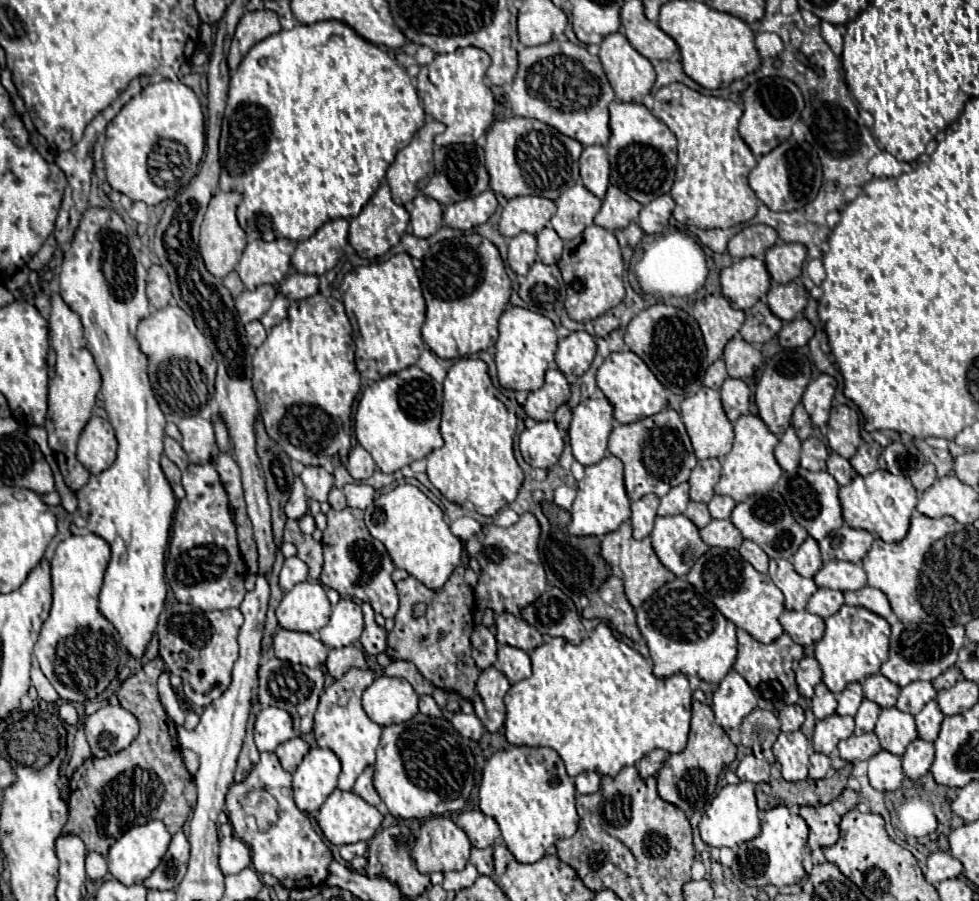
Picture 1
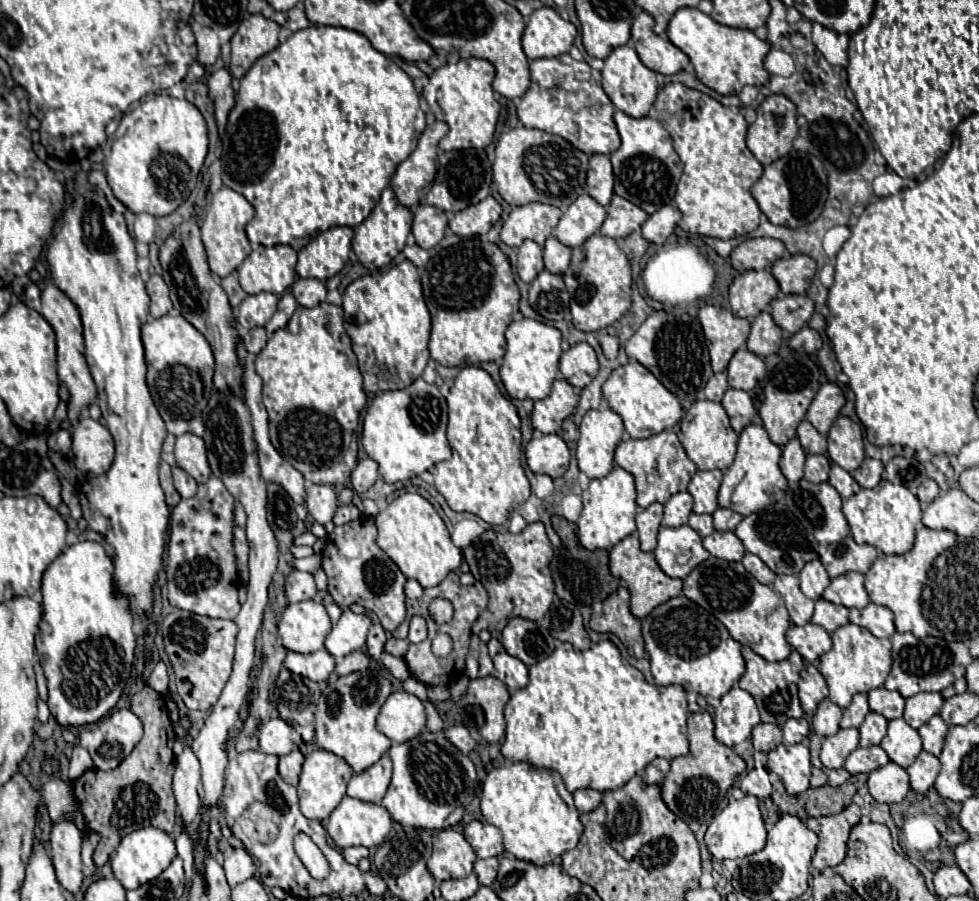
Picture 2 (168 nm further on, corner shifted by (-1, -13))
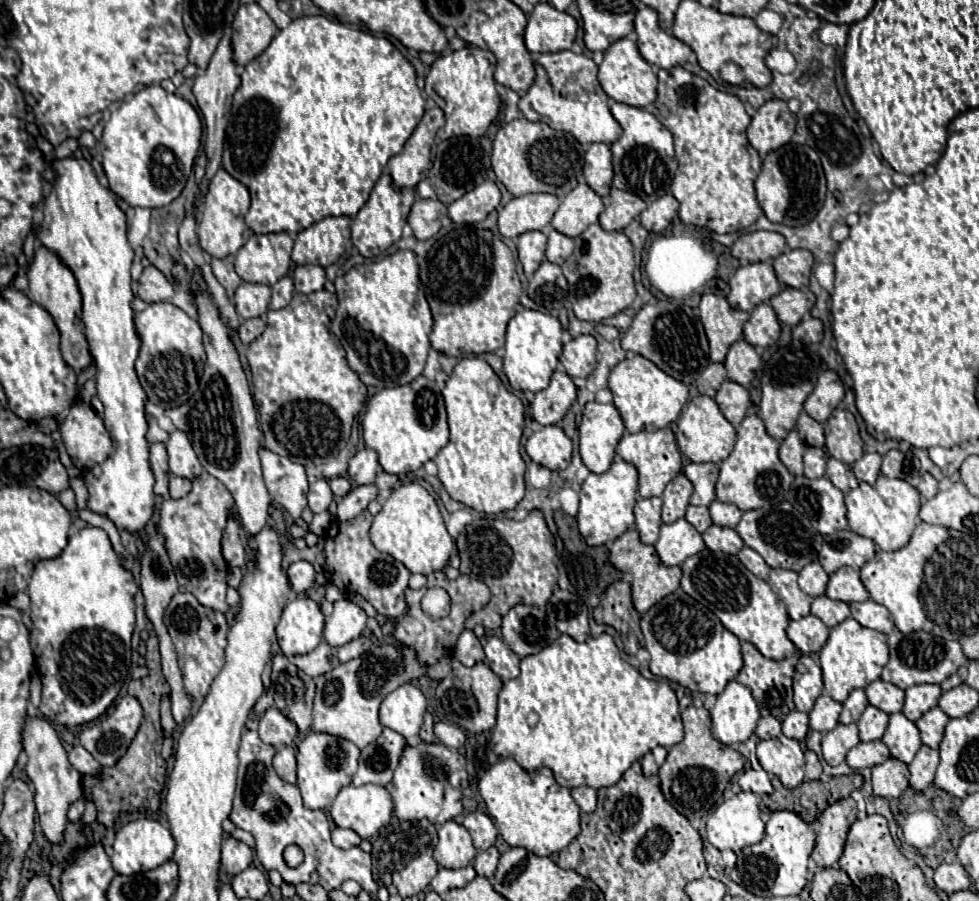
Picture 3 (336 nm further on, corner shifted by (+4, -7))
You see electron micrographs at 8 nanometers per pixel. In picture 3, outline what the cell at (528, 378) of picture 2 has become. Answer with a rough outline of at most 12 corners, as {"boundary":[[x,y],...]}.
{"boundary":[[520,308],[509,320],[503,372],[515,390],[549,386],[561,324]]}

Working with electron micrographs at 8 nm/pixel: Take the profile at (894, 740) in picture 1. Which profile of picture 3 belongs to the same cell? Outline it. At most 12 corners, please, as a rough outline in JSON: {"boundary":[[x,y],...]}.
{"boundary":[[901,712],[889,716],[881,740],[909,764],[921,748],[917,726]]}

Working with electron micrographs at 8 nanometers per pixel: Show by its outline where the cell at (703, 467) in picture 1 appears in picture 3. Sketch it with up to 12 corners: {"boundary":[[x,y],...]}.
{"boundary":[[687,464],[683,474],[693,484],[691,504],[715,500],[717,464]]}

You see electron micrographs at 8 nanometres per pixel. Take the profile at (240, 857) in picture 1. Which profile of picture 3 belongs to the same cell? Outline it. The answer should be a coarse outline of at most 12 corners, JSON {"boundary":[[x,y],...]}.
{"boundary":[[231,836],[221,846],[221,868],[235,876],[253,862],[251,848]]}

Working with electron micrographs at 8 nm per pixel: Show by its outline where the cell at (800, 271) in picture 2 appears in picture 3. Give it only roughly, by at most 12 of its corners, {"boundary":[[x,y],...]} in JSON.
{"boundary":[[787,250],[773,260],[777,280],[791,288],[809,284],[813,254]]}

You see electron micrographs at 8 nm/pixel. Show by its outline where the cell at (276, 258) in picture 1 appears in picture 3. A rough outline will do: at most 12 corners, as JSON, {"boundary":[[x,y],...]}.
{"boundary":[[287,232],[253,234],[235,256],[245,282],[273,286],[289,272]]}

